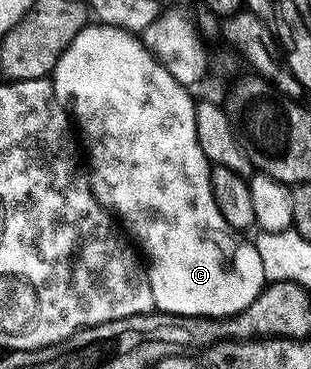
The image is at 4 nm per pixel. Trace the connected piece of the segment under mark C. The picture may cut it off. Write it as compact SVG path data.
M101 24L88 25L76 34L76 40L64 48L52 81L56 100L60 100L80 135L96 200L111 215L122 217L121 225L144 251L154 310L223 319L233 318L248 308L267 285L264 264L253 241L233 230L220 216L220 208L216 208L210 183L212 164L204 156L204 148L200 148L196 136L196 98L190 95L193 93L156 60L139 35Z

